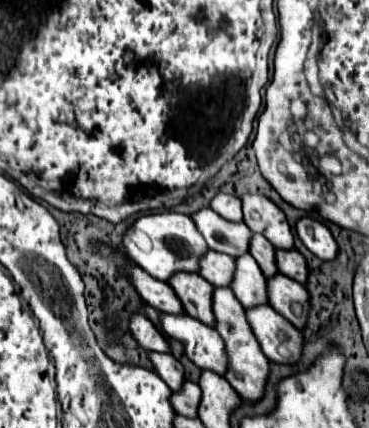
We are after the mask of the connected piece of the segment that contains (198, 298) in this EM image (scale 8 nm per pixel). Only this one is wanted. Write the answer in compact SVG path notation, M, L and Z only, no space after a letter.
M177 272L169 278L169 286L175 290L189 316L213 326L213 284L199 274Z

